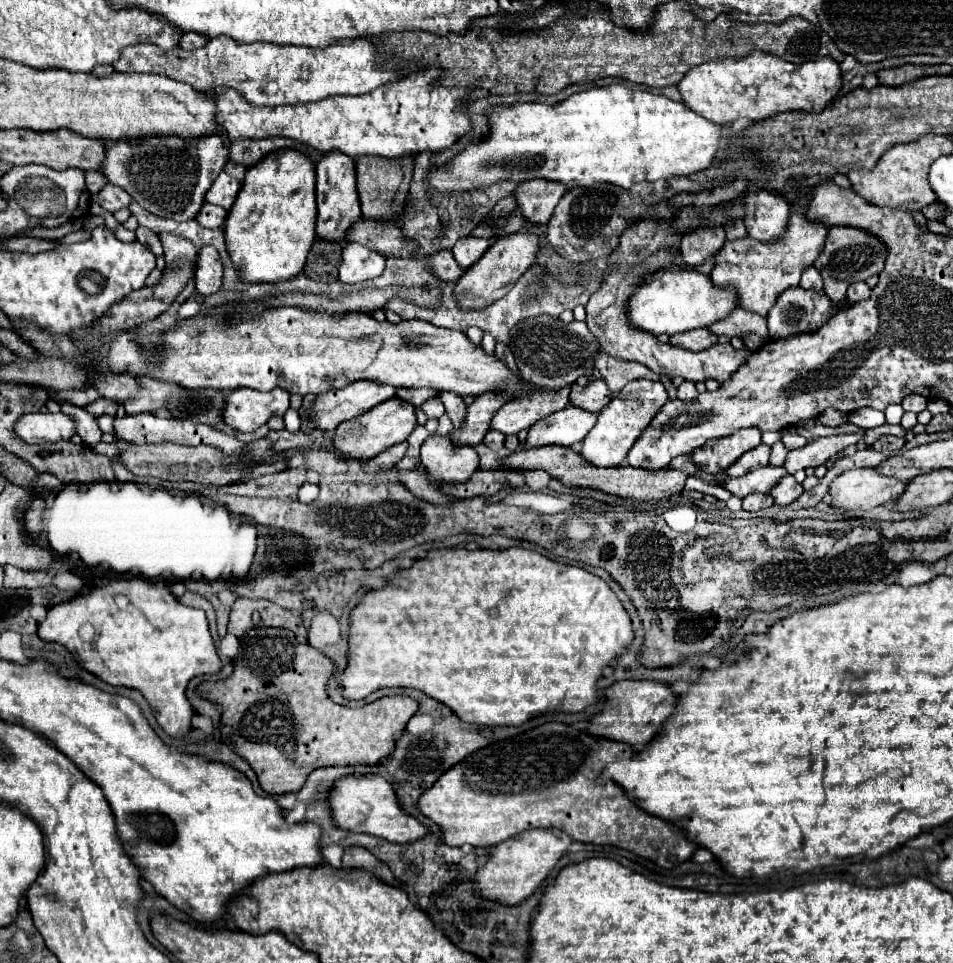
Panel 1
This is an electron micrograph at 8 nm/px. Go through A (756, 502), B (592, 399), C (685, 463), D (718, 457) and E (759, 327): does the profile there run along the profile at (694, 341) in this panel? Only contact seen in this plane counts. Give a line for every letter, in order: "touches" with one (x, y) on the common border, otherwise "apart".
A: apart
B: apart
C: apart
D: apart
E: touches (712, 332)

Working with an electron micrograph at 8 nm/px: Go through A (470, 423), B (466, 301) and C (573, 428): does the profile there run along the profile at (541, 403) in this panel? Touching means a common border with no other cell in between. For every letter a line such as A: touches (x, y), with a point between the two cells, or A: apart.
A: touches (494, 414)
B: apart
C: touches (547, 415)

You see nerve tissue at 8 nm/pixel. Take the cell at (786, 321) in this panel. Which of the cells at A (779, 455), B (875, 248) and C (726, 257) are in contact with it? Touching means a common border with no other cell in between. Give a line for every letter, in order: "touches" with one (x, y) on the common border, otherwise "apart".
A: apart
B: touches (829, 299)
C: touches (779, 295)

